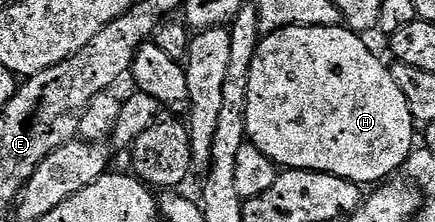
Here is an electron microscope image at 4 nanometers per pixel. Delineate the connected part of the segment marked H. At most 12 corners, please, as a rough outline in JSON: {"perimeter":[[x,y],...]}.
{"perimeter":[[347,26],[257,43],[247,139],[357,186],[399,173],[412,105]]}

